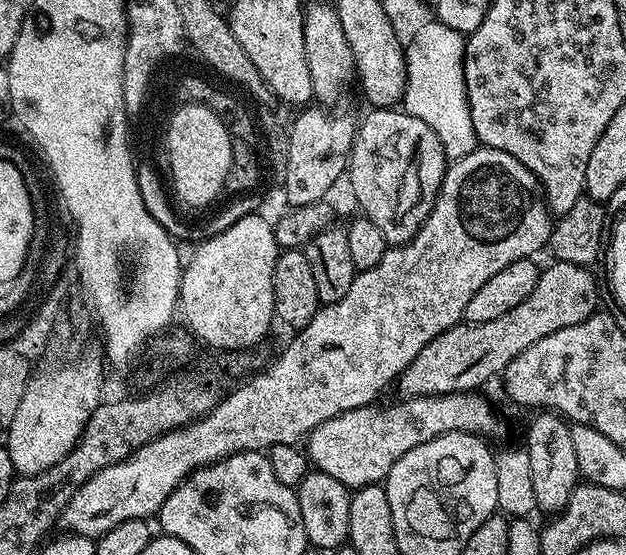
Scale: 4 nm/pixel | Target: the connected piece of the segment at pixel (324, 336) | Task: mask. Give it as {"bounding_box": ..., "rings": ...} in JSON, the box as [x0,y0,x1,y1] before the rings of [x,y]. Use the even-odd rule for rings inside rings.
{"bounding_box":[60,146,552,538],"rings":[[[481,146],[469,152],[464,158],[453,161],[446,169],[442,185],[438,187],[438,196],[434,200],[428,218],[408,243],[387,247],[384,258],[380,258],[380,262],[376,262],[376,266],[355,275],[352,286],[348,286],[348,294],[344,294],[344,298],[340,298],[340,302],[332,302],[319,307],[318,313],[312,318],[312,322],[308,322],[308,326],[297,329],[291,335],[294,337],[291,338],[290,345],[279,354],[278,361],[267,372],[260,373],[261,371],[259,371],[257,374],[251,375],[245,382],[239,383],[237,385],[239,388],[235,392],[234,389],[227,391],[222,401],[208,415],[202,416],[198,420],[191,420],[182,428],[165,432],[163,436],[157,436],[152,442],[140,446],[128,458],[124,458],[112,466],[104,466],[104,470],[92,474],[92,478],[88,478],[88,482],[84,482],[84,486],[80,486],[76,490],[76,494],[72,494],[68,506],[62,511],[60,517],[61,527],[66,527],[63,529],[75,536],[97,538],[104,535],[112,526],[118,526],[120,522],[126,522],[130,519],[146,520],[147,518],[157,517],[160,506],[164,506],[168,494],[172,494],[172,490],[176,490],[176,486],[180,486],[180,482],[186,479],[187,476],[192,475],[196,469],[215,464],[216,461],[228,458],[232,454],[262,452],[277,444],[301,445],[306,437],[310,435],[310,432],[316,430],[316,426],[320,426],[320,422],[328,422],[328,418],[336,418],[348,410],[356,410],[362,408],[365,404],[375,403],[381,397],[378,395],[389,384],[391,387],[397,381],[405,368],[412,362],[412,358],[416,358],[416,354],[420,354],[420,350],[424,350],[424,346],[428,346],[428,342],[432,342],[432,338],[444,334],[444,330],[448,330],[453,324],[462,320],[464,306],[468,306],[472,294],[476,294],[476,290],[480,290],[480,286],[484,286],[484,282],[488,282],[488,278],[492,278],[492,274],[504,270],[504,266],[512,266],[512,262],[537,257],[537,252],[541,248],[543,251],[550,243],[551,227],[552,213],[546,206],[538,180],[528,170],[528,166],[524,166],[524,162],[516,162],[516,158],[512,158],[512,154],[504,154],[504,150],[492,150]]]}

